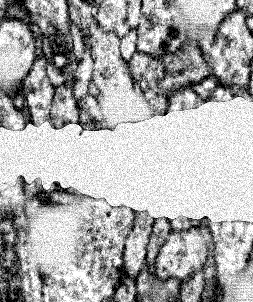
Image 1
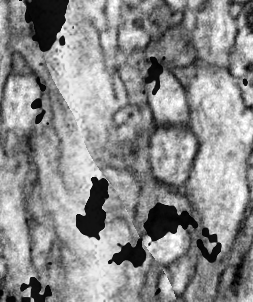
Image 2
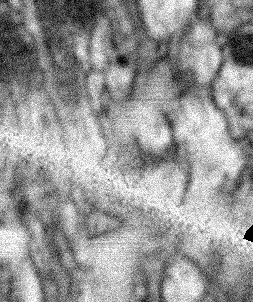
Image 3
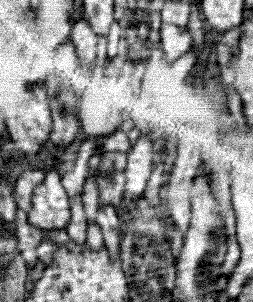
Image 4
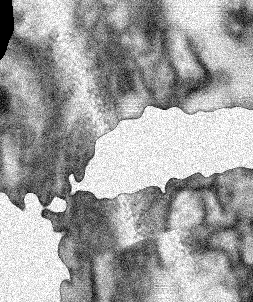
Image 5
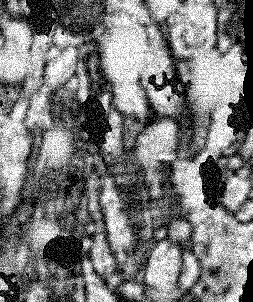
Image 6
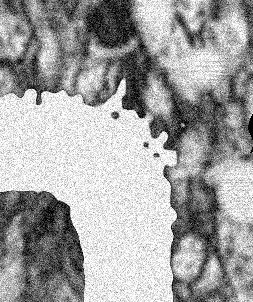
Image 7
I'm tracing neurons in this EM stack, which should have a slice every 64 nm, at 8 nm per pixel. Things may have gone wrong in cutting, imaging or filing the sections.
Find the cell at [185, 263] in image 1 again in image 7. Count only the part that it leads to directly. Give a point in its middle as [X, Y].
[190, 255]

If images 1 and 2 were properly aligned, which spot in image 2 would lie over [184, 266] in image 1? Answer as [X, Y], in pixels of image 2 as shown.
[167, 255]

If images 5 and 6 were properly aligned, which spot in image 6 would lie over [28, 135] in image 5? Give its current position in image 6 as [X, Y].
[2, 162]

